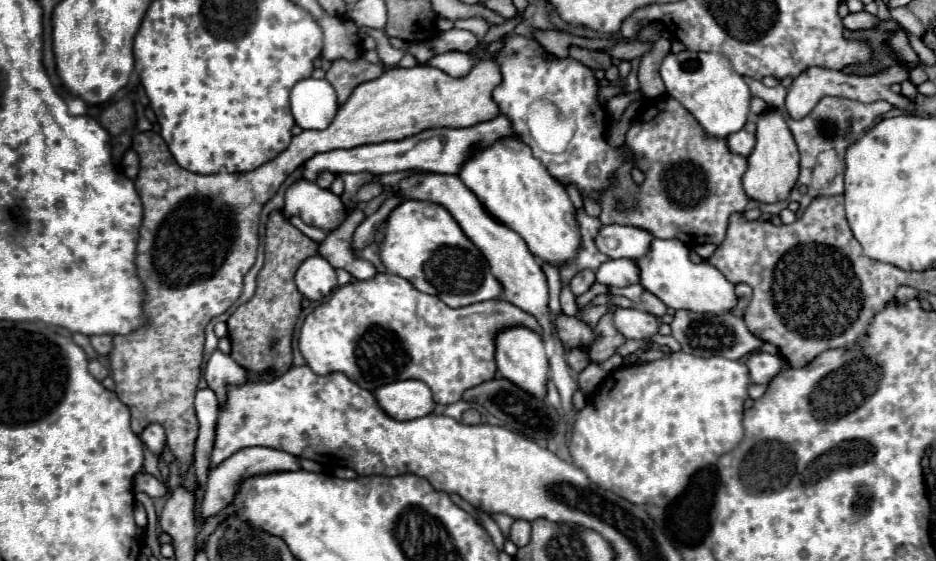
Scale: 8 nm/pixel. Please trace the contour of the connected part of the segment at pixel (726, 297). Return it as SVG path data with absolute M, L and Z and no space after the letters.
M652 239L650 251L636 259L636 267L640 273L640 285L656 295L666 307L672 309L688 309L696 313L724 313L736 307L736 295L734 285L724 279L716 267L702 263L692 263L688 257L688 247L678 239Z

